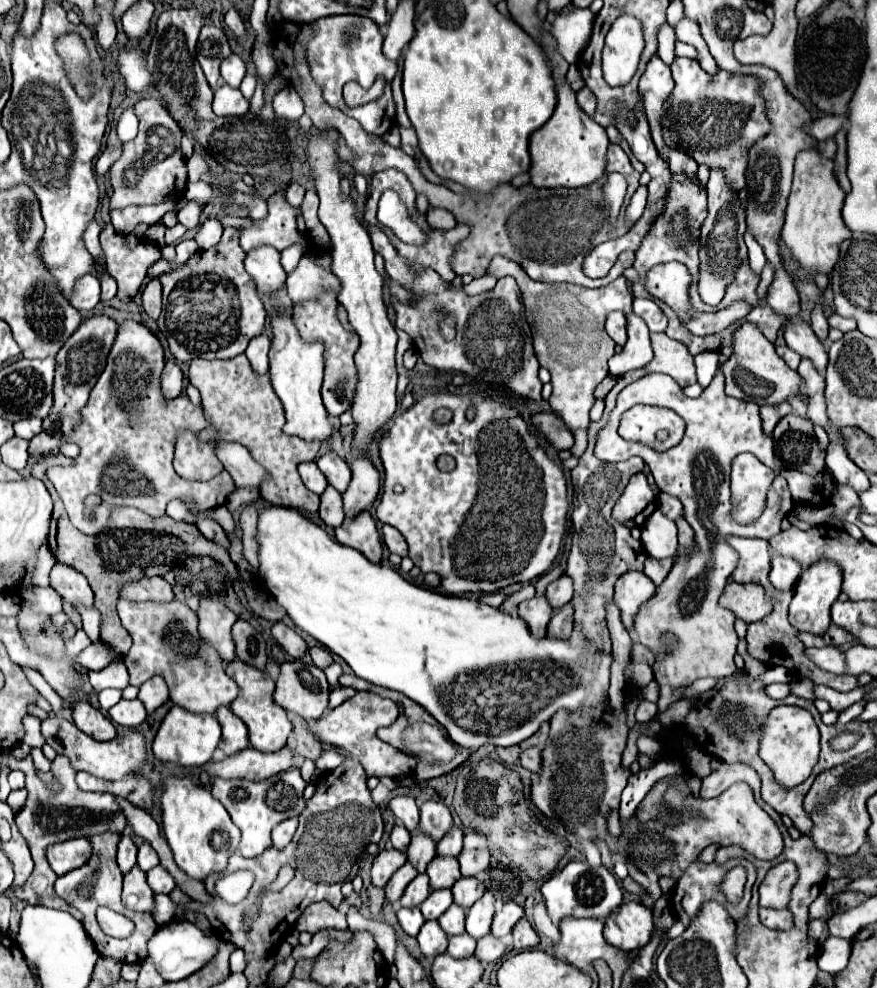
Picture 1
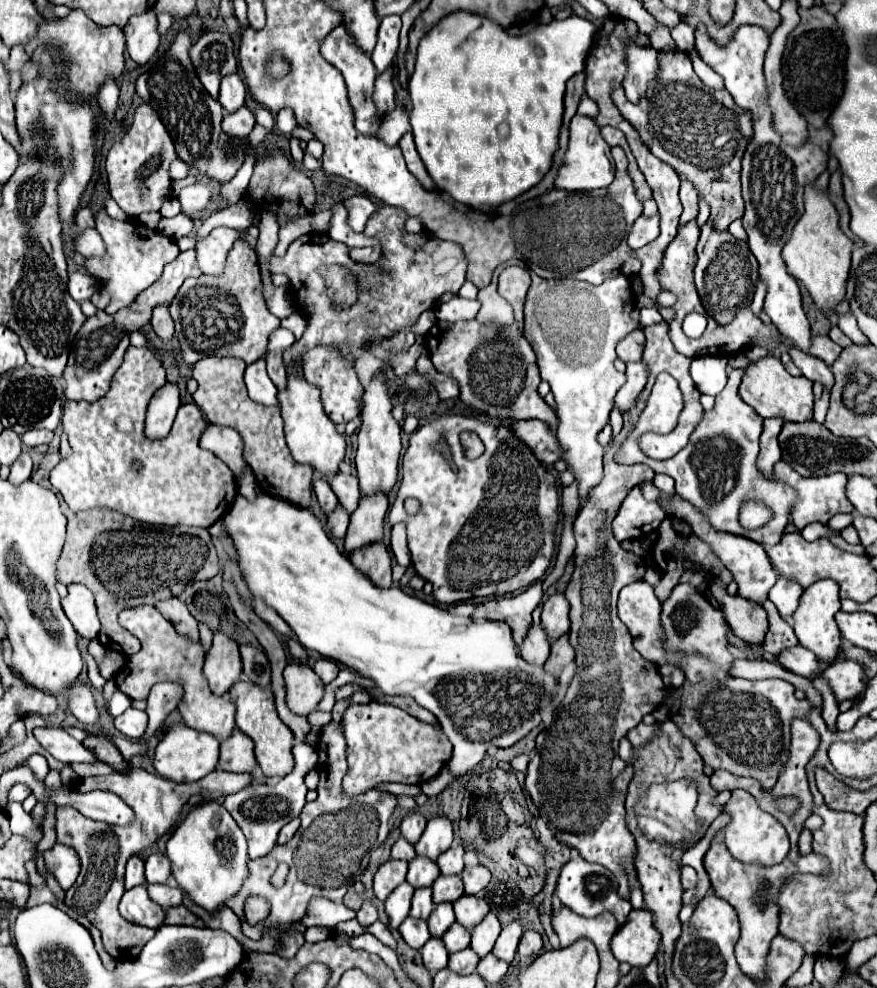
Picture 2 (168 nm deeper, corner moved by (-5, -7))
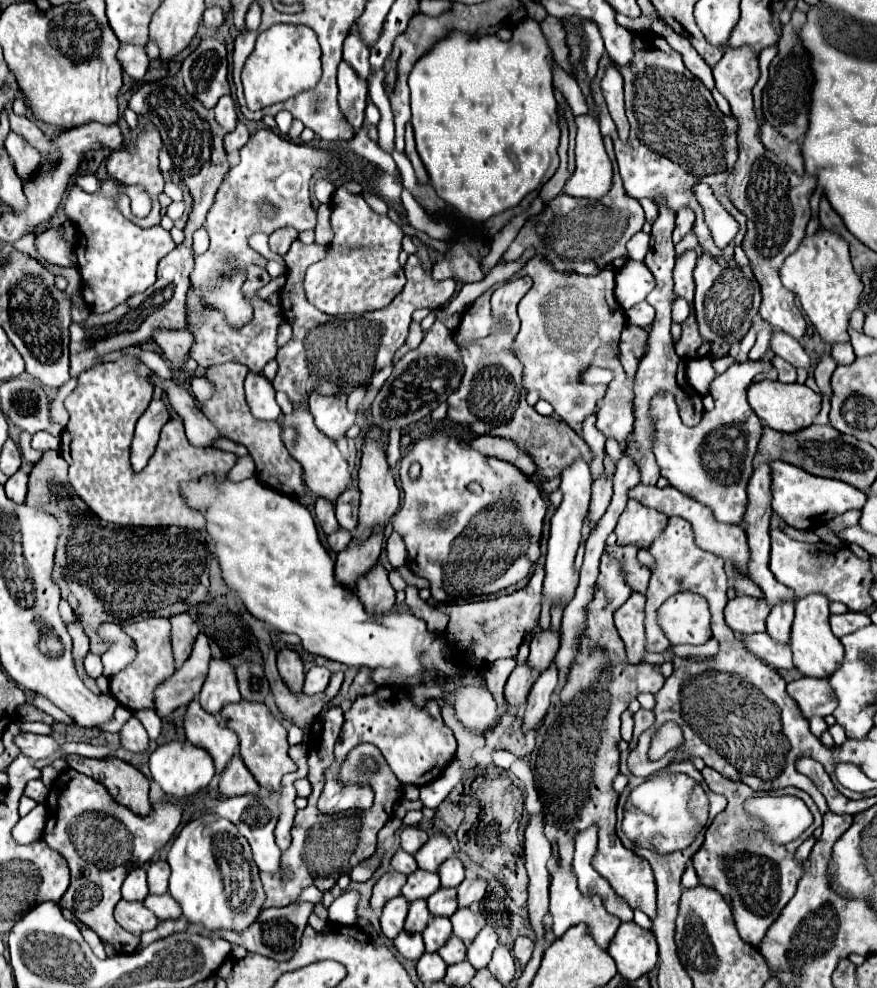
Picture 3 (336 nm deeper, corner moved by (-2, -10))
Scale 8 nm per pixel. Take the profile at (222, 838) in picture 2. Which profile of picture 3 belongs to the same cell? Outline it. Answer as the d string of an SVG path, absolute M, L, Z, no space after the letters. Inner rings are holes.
M203 816L197 820L191 820L189 824L183 826L181 834L175 838L167 862L171 866L171 878L169 878L169 894L179 902L183 916L191 922L191 924L201 924L207 932L217 932L217 930L235 930L235 932L243 932L243 928L249 928L249 924L253 924L253 920L257 920L263 909L263 903L266 895L261 886L257 884L255 878L255 900L249 906L249 912L233 912L229 906L229 900L223 892L223 878L221 878L221 870L215 862L213 856L213 838L207 832L211 824L211 816Z

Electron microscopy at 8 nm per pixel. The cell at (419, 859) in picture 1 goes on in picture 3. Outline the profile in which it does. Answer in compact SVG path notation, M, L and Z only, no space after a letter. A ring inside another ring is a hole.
M417 870L407 878L407 884L403 886L403 896L407 898L407 902L413 900L427 900L433 892L437 892L439 888L439 876L425 872L425 870Z

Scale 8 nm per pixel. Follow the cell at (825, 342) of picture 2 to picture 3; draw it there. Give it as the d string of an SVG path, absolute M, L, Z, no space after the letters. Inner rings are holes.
M823 356L821 362L819 362L817 368L815 368L815 382L817 382L821 394L823 394L823 396L829 396L829 398L831 398L831 394L833 394L829 380L831 380L831 374L833 374L835 368L837 368L837 364L835 364L835 360L833 360L831 356Z

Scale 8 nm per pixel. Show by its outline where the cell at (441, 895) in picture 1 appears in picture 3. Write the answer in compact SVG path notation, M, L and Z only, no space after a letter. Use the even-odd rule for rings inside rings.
M443 916L431 918L429 926L423 930L425 952L437 952L449 938L451 938L451 922L449 922L449 918L443 918Z

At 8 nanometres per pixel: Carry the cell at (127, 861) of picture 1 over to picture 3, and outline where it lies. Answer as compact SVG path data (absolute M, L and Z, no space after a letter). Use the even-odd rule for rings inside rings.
M137 868L137 870L129 872L129 876L123 882L123 898L129 902L143 902L147 894L149 894L149 890L147 890L145 868Z

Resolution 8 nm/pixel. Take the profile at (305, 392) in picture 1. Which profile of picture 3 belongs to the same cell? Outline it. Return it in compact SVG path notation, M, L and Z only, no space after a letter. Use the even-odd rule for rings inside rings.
M299 406L291 416L283 418L283 442L289 450L289 454L303 466L303 480L307 488L329 502L335 502L345 488L351 484L351 474L347 468L347 460L341 456L339 448L333 440L329 440L313 422L311 412L305 406Z

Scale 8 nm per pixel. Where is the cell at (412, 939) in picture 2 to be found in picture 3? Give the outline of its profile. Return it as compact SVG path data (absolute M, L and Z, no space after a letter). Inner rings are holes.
M403 930L403 932L393 940L393 944L395 944L397 952L399 952L403 958L413 960L413 962L417 962L417 960L423 956L423 952L425 952L425 944L423 944L421 934L409 934L409 932Z

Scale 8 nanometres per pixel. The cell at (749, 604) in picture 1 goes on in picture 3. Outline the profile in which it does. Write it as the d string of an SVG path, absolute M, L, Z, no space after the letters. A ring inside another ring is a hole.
M737 596L725 606L725 622L735 634L765 632L765 620L771 608L763 598Z

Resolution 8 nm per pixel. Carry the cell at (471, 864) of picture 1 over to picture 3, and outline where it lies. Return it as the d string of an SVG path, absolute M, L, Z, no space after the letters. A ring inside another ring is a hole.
M465 878L463 884L457 888L457 896L459 896L459 906L475 906L477 902L483 900L485 896L485 888L487 882L481 878Z

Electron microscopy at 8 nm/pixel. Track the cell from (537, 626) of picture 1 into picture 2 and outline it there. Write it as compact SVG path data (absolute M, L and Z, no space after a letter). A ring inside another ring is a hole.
M542 623L538 625L530 625L528 635L524 637L522 645L520 645L520 655L528 661L528 663L536 663L536 665L544 665L544 661L548 659L550 653L550 637L544 631Z

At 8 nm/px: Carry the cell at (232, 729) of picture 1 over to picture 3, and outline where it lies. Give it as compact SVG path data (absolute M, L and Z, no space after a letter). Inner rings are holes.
M235 754L229 766L221 774L219 794L225 798L225 796L241 796L241 794L253 794L253 792L261 792L261 788L255 782L253 774L245 768L239 754Z

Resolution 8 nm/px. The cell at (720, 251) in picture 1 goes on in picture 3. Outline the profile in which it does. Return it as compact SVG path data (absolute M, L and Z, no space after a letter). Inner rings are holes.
M709 254L699 256L693 276L697 284L695 316L699 332L703 340L711 344L711 356L727 356L731 344L739 342L751 328L751 322L759 310L759 284L749 266L741 268L735 260L713 258Z

